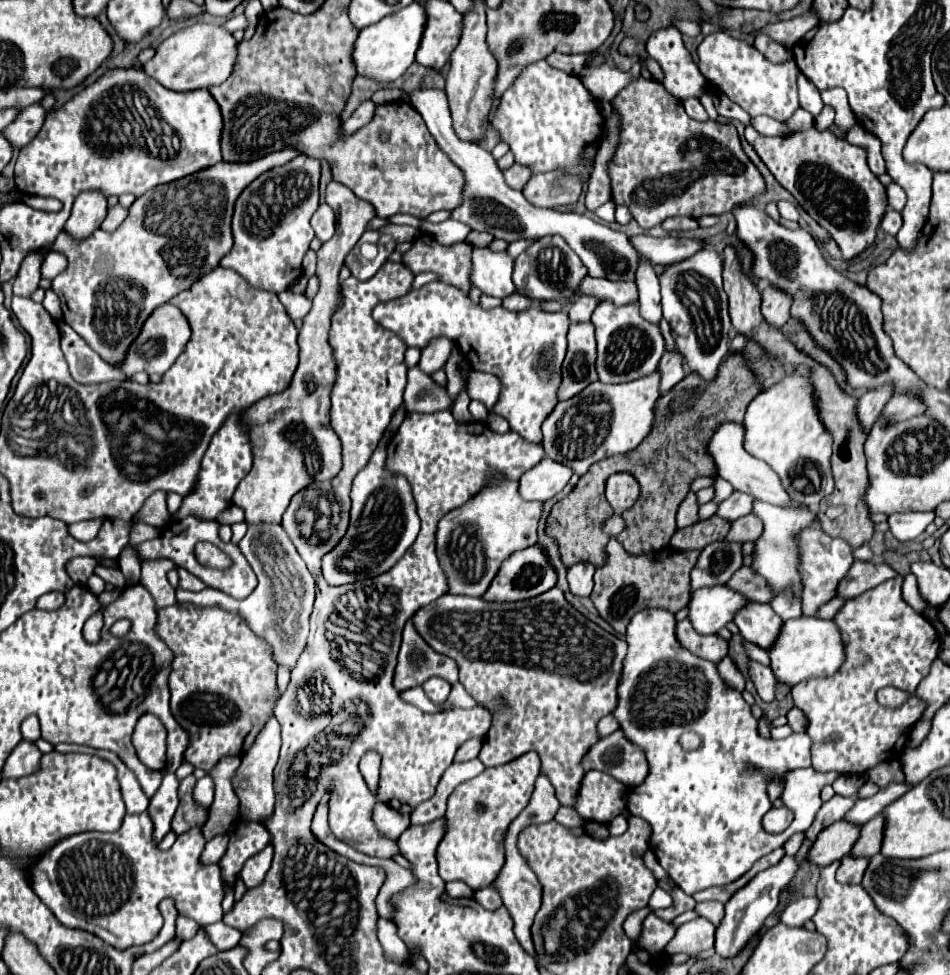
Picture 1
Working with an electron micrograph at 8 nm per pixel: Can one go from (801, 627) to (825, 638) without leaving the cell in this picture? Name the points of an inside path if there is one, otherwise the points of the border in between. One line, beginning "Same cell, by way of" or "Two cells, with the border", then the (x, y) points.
Same cell, by way of (813, 633)

